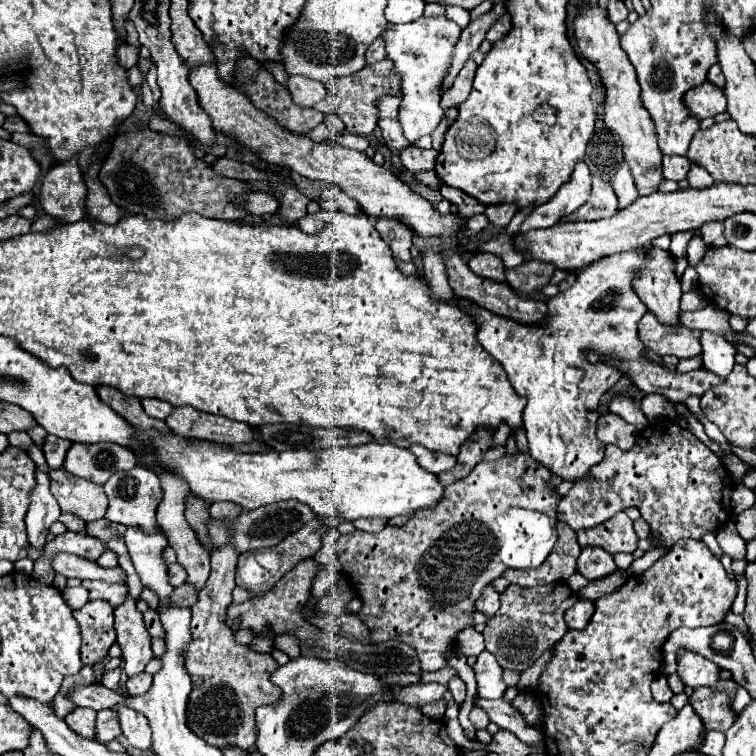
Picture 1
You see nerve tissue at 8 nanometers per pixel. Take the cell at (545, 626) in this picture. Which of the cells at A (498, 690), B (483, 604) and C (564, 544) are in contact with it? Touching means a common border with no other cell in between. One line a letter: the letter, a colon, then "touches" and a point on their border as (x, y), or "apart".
A: touches (495, 658)
B: touches (497, 609)
C: touches (524, 586)

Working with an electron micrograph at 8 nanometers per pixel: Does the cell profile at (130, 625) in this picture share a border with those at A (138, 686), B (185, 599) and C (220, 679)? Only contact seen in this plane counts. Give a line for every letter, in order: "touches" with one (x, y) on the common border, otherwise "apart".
A: touches (136, 674)
B: apart
C: apart

